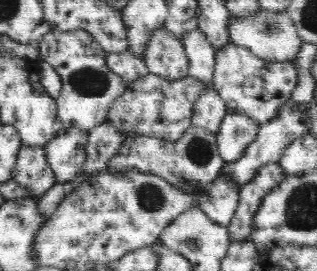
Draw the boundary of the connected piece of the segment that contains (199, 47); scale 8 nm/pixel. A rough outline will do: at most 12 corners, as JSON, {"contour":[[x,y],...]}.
{"contour":[[197,28],[181,42],[188,76],[211,84],[216,49]]}

